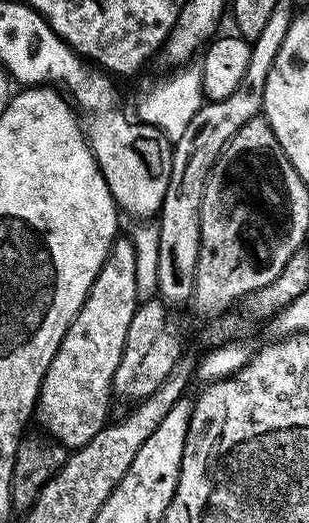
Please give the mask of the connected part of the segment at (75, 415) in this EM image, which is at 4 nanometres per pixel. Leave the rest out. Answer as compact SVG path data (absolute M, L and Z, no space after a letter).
M121 235L114 241L95 283L91 283L91 291L83 307L75 315L71 327L67 327L59 343L59 351L55 351L55 359L51 359L51 367L47 367L41 393L37 396L36 420L41 420L42 427L46 429L44 432L58 445L64 445L66 450L81 449L91 443L91 439L95 439L95 435L107 424L105 416L109 413L109 397L114 396L113 376L115 369L119 367L119 359L123 359L127 327L131 327L131 319L138 304L135 287L135 247L129 242L128 236Z

